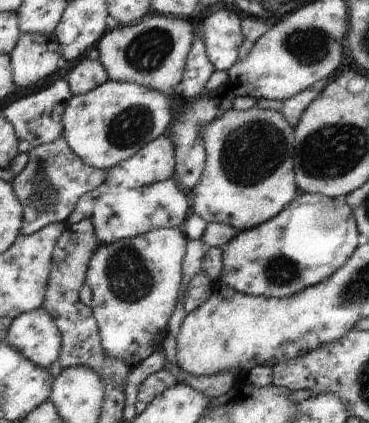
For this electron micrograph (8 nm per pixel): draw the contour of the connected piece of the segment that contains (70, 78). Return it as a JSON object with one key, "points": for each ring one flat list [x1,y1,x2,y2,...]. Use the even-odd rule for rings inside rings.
{"points":[[83,59,66,76,66,82,74,95,83,95,93,91,94,88,108,80,109,76,106,74,106,69,102,66,99,59]]}

